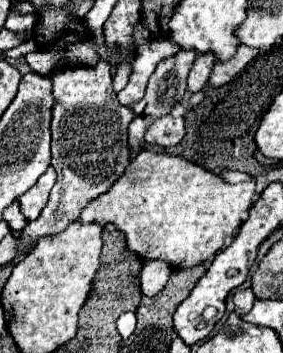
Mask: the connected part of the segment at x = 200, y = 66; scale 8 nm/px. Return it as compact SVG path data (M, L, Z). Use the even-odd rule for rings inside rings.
M200 53L188 75L188 91L192 93L200 91L206 85L212 67L214 67L214 53Z

